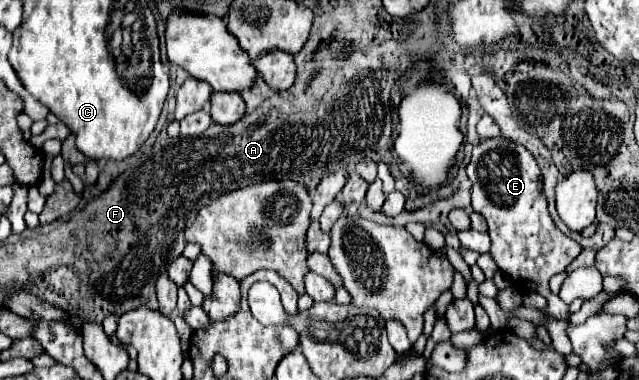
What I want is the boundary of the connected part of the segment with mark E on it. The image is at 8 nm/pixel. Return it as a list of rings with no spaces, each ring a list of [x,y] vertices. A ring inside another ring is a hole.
[[[503,137],[487,139],[473,147],[473,157],[467,165],[467,177],[473,183],[471,207],[477,213],[483,213],[489,223],[489,255],[497,267],[509,275],[517,289],[543,295],[547,299],[547,307],[543,309],[545,315],[569,319],[569,305],[565,305],[557,295],[551,295],[549,279],[555,273],[561,273],[581,253],[581,247],[555,227],[547,211],[547,199],[543,195],[541,171],[533,155],[523,145],[511,143]]]

